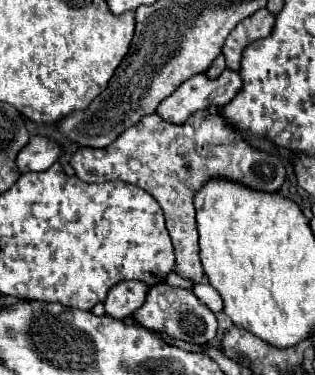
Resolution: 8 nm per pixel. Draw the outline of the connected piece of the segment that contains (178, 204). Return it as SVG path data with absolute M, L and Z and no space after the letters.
M198 111L182 125L162 121L156 113L142 117L142 121L126 129L106 149L80 147L70 165L76 177L86 183L126 181L148 191L164 211L166 229L176 249L176 273L184 279L200 283L204 277L198 257L198 229L194 219L194 193L210 177L228 177L258 191L278 191L286 177L286 165L280 155L262 151L246 143L218 113Z

